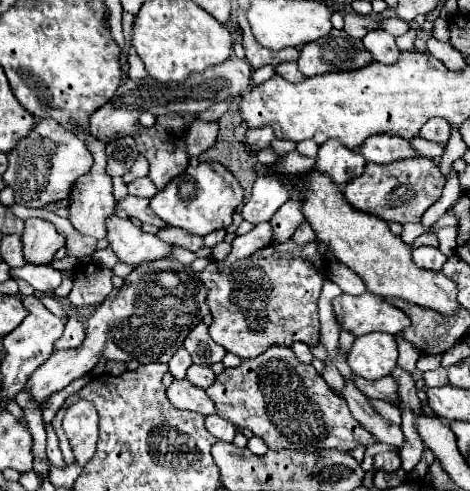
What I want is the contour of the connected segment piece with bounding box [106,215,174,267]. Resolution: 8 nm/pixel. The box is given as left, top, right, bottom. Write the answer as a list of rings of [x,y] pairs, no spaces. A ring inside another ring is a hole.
[[[112,215],[106,219],[108,227],[108,243],[118,255],[118,259],[126,265],[138,267],[146,261],[158,261],[158,259],[170,259],[172,257],[172,245],[160,241],[156,235],[144,233],[140,227],[136,227],[130,219],[120,219]]]

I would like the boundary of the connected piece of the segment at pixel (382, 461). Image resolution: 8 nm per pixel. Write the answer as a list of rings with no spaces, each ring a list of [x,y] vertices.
[[[392,449],[388,453],[376,453],[374,455],[374,465],[376,465],[376,469],[396,471],[400,467],[400,455],[398,455],[396,449]]]

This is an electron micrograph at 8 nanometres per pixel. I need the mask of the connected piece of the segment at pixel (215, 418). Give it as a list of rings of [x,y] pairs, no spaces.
[[[212,413],[212,415],[206,417],[206,429],[208,429],[214,437],[218,437],[218,439],[222,439],[222,441],[234,441],[234,437],[236,437],[236,427],[234,427],[234,423],[228,421],[228,419],[224,419],[224,417],[220,417],[218,413]]]

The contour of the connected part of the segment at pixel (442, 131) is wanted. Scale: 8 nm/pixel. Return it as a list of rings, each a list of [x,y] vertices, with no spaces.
[[[432,117],[424,123],[420,137],[430,139],[430,141],[438,141],[438,143],[446,143],[450,137],[450,123],[442,117]]]

